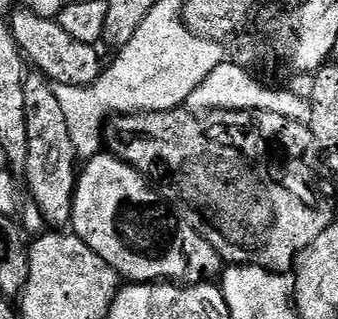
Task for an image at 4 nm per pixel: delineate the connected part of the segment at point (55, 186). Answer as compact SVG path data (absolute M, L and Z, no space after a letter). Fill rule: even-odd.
M30 71L23 79L24 89L24 120L28 135L28 155L24 166L29 200L42 213L43 222L50 227L66 227L71 224L74 187L76 184L76 154L72 147L72 139L68 135L68 122L64 119L64 111L60 111L60 102L54 94L54 85L44 74Z

